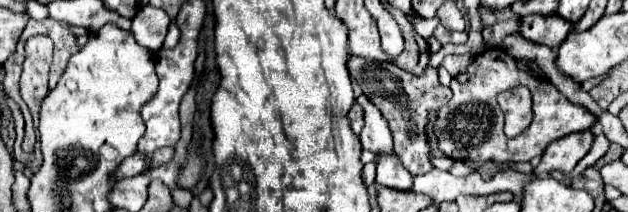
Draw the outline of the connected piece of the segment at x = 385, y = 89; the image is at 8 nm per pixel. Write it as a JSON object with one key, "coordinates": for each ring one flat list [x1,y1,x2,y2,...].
{"coordinates":[[350,55,348,59,348,73,356,77,360,83,362,93,376,103,376,107,382,111,384,119,388,121,388,127,394,135,394,153,402,161,402,165,412,173,412,175,424,175,428,173,430,167,430,149,428,149,428,139,426,139,426,123,428,123,428,113,436,111,442,107,446,101,450,101,450,87,442,87,438,81,438,73,428,67,424,75,416,77,394,63,380,63,380,61,370,61,362,57]]}

